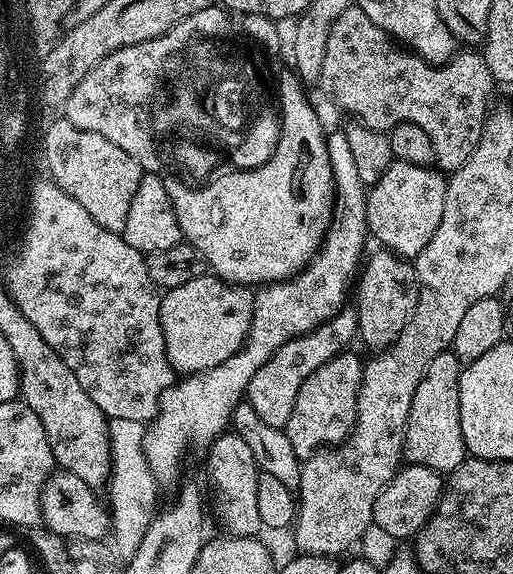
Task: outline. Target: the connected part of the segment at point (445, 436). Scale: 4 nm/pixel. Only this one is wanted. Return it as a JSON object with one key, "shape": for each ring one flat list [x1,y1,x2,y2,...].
{"shape":[[452,350,439,353,439,357,427,365,425,375,419,381,419,389,415,389,415,401,411,401,411,413,407,417,403,456,406,464,425,465,427,469,448,473,465,462,467,452,459,421,459,381,462,370,463,366]]}

